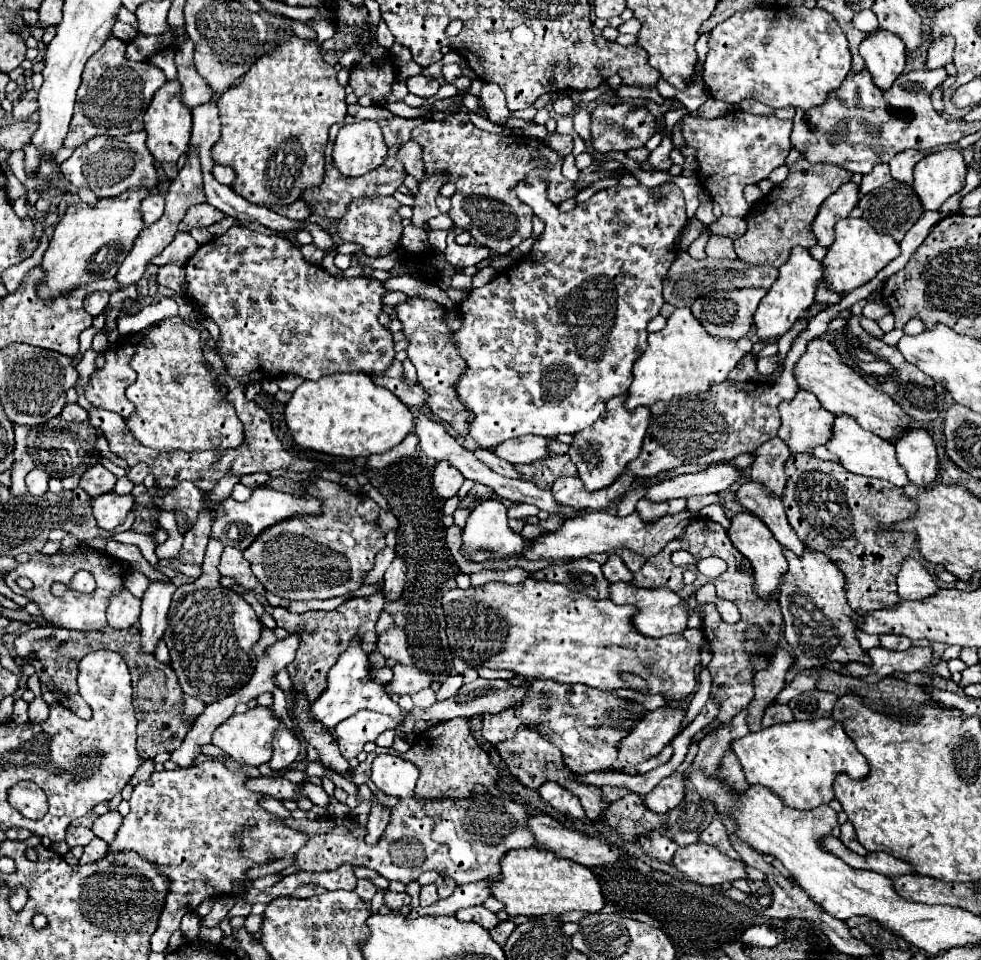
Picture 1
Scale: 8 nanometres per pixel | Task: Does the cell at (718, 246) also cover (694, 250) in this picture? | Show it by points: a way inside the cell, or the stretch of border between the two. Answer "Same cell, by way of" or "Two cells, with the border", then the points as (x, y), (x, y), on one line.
Two cells, with the border (706, 256), (705, 247), (707, 241), (709, 240), (710, 234)

